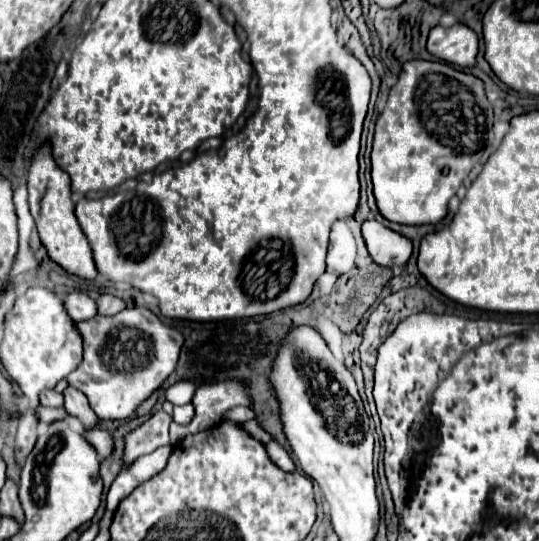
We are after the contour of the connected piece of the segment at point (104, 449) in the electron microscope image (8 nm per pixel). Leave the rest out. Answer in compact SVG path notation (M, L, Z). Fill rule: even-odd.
M98 429L96 433L84 433L84 435L94 445L94 449L100 455L100 459L108 459L112 455L112 451L114 451L114 439L112 439L112 435L108 431Z

